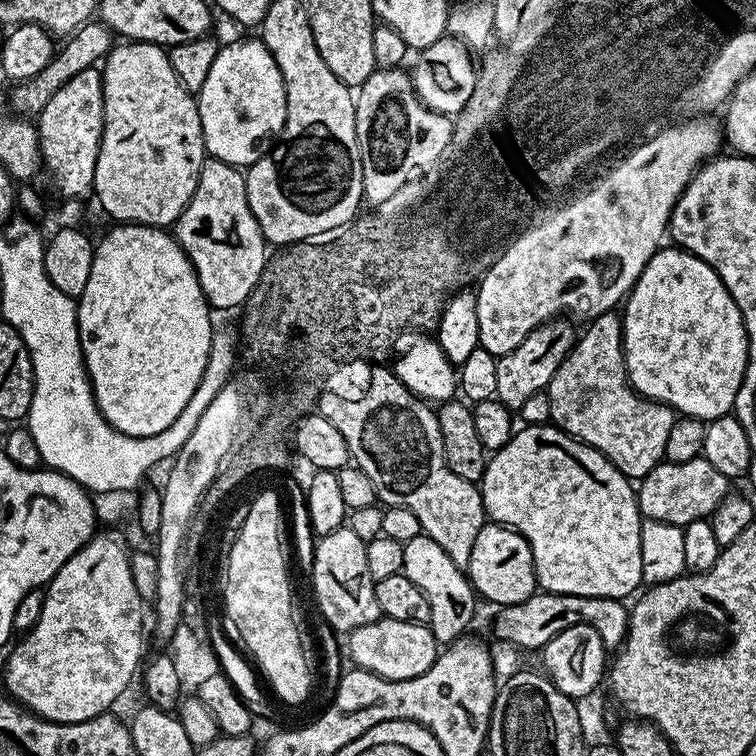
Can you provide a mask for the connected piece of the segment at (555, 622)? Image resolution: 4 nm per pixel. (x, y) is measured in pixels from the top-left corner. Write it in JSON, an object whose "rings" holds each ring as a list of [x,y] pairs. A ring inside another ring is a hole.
{"rings":[[[537,590],[530,598],[526,598],[517,604],[506,604],[499,609],[496,616],[496,636],[500,640],[509,640],[512,644],[517,644],[520,648],[544,649],[548,643],[562,630],[570,630],[570,626],[590,626],[598,630],[602,638],[605,649],[616,650],[624,643],[624,635],[628,633],[628,614],[624,600],[615,600],[609,596],[579,596],[578,594],[558,594],[557,592],[546,592]]]}

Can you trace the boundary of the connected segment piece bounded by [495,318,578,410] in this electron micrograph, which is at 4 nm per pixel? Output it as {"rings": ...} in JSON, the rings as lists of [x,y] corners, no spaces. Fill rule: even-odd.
{"rings":[[[557,318],[549,320],[546,324],[539,324],[529,336],[522,338],[518,347],[497,359],[498,390],[495,399],[501,400],[508,408],[518,410],[522,402],[530,398],[530,394],[547,389],[550,378],[554,378],[554,370],[562,366],[562,362],[576,345],[578,328],[575,328],[571,322],[573,323],[568,318]]]}

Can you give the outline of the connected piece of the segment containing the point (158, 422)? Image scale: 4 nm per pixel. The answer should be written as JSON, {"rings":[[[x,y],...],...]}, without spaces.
{"rings":[[[127,222],[117,223],[116,228],[112,228],[104,237],[100,244],[95,245],[92,254],[92,265],[90,266],[90,279],[86,282],[86,290],[78,298],[76,309],[76,321],[80,327],[80,345],[84,351],[84,366],[88,370],[88,380],[92,383],[92,392],[96,395],[96,405],[100,408],[100,413],[105,416],[110,423],[128,436],[153,436],[170,426],[182,410],[186,410],[186,402],[198,390],[198,382],[206,370],[206,362],[210,354],[210,342],[212,341],[212,321],[213,313],[210,305],[204,296],[202,286],[196,277],[196,271],[188,256],[184,252],[183,246],[171,231],[154,228],[150,224],[129,224]]]}

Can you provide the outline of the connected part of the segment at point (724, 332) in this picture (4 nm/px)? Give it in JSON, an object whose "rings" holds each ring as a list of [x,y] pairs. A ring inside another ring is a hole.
{"rings":[[[661,247],[646,262],[638,282],[628,293],[623,301],[622,323],[624,325],[624,365],[628,371],[628,380],[632,383],[632,388],[647,400],[655,400],[657,404],[666,404],[675,410],[680,416],[693,416],[705,422],[717,420],[719,416],[727,416],[736,407],[738,390],[742,386],[742,378],[746,374],[746,362],[748,361],[748,335],[742,322],[742,314],[734,302],[734,298],[726,290],[722,278],[708,265],[702,258],[698,258],[693,252],[686,252],[679,247]]]}

